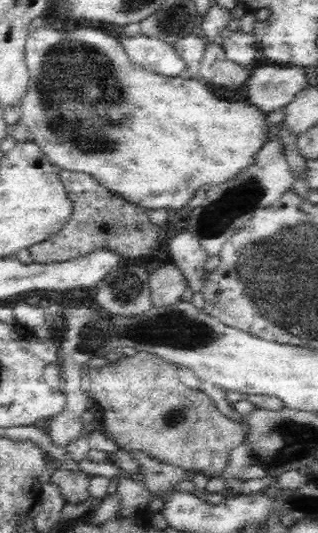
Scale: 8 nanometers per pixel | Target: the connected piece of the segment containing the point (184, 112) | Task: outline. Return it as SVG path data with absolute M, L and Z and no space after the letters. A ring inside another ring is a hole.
M50 25L41 27L31 27L26 32L24 43L22 44L23 60L29 73L29 85L27 95L22 99L20 111L20 123L25 125L29 131L29 140L34 142L50 159L50 161L64 169L70 171L81 171L98 179L102 184L124 193L129 199L138 201L151 210L160 208L182 208L188 203L196 191L197 187L204 183L216 183L229 178L235 171L244 167L250 161L250 154L261 146L262 138L266 133L266 124L264 124L264 115L258 115L247 99L230 103L229 101L214 97L208 85L202 81L192 81L184 79L182 76L170 77L144 69L142 66L136 66L132 63L123 50L112 37L104 35L100 29L70 29L70 31L60 31ZM86 129L102 129L102 143L100 141L88 141L86 137L78 135L78 131Z

